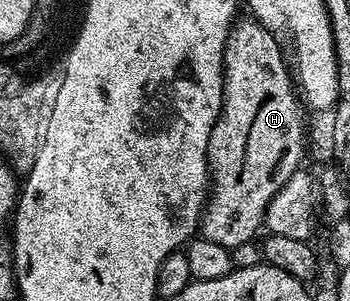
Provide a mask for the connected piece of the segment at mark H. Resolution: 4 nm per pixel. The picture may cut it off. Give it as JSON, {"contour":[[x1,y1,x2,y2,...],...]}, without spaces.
{"contour":[[243,18,235,19,234,23,231,24,230,33,224,46,224,54,222,55,222,110,218,119,214,122,214,128,210,131,208,146,206,147,206,160,210,164,210,178,213,187,209,189,200,217,201,239,207,240,208,242,217,242,218,245,229,249,234,249,240,246,241,243,253,241,255,237,257,237,257,232,259,231,261,233,263,231,268,202,272,202,272,198,280,190,282,183,284,183,293,172,299,171,301,164,298,163,301,162,302,151,306,148,306,120,302,117,303,105,300,103,300,96,296,91,296,84,292,79,292,72,288,67,287,57,286,60,282,57,282,48,278,45,279,37,275,35,275,33,270,32,262,24,259,24,254,18,248,18,248,20,242,19]]}

